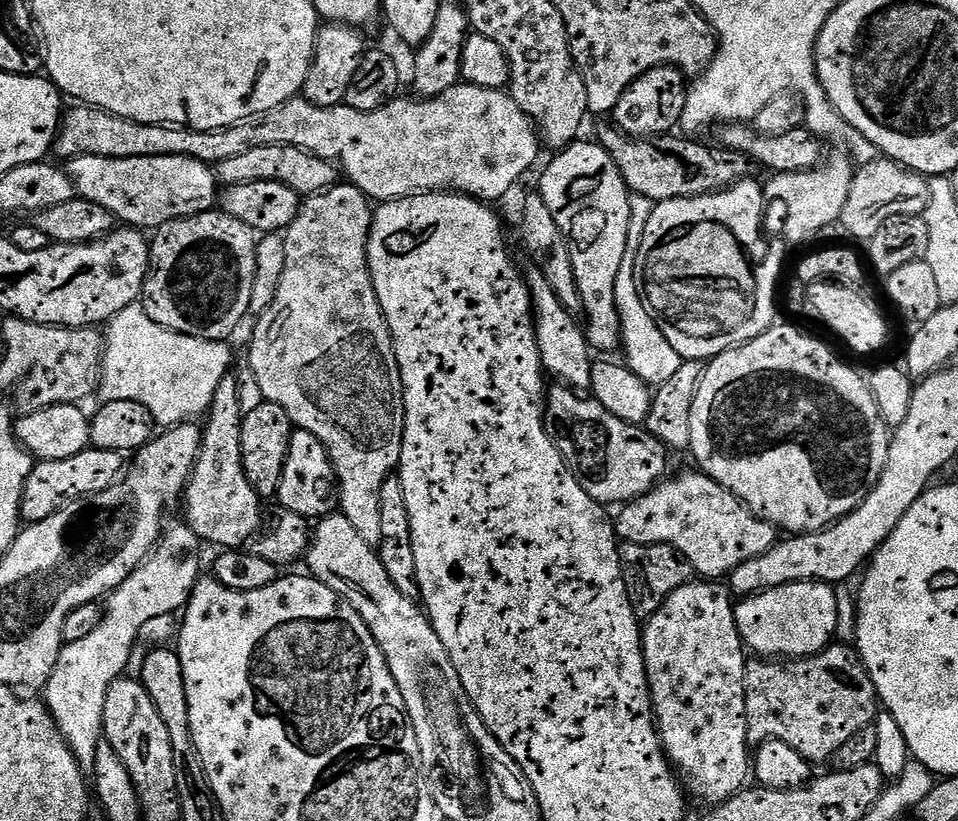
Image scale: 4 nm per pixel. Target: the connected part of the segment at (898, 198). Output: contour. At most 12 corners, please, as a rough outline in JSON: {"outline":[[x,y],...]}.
{"outline":[[877,158],[852,173],[838,221],[867,242],[886,218],[923,216],[928,180]]}

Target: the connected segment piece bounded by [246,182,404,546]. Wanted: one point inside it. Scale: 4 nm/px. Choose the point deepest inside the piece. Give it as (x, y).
(322, 350)

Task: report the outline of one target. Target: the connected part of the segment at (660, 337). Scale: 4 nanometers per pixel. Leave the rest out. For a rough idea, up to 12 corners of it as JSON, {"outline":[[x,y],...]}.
{"outline":[[630,195],[630,230],[614,282],[623,359],[649,386],[681,364],[636,289],[638,246],[654,201]]}

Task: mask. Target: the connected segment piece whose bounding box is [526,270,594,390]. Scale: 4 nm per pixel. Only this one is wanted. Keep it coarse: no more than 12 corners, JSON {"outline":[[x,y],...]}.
{"outline":[[529,271],[531,311],[544,371],[591,389],[585,329]]}

